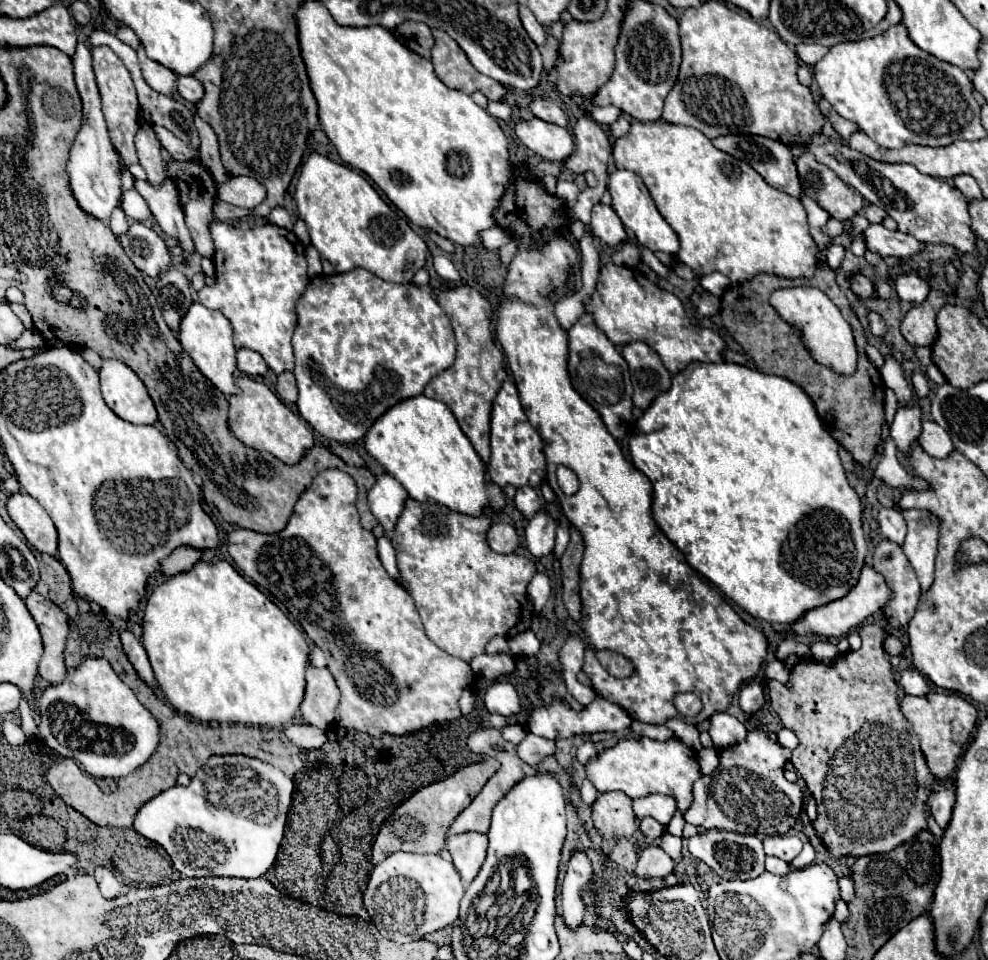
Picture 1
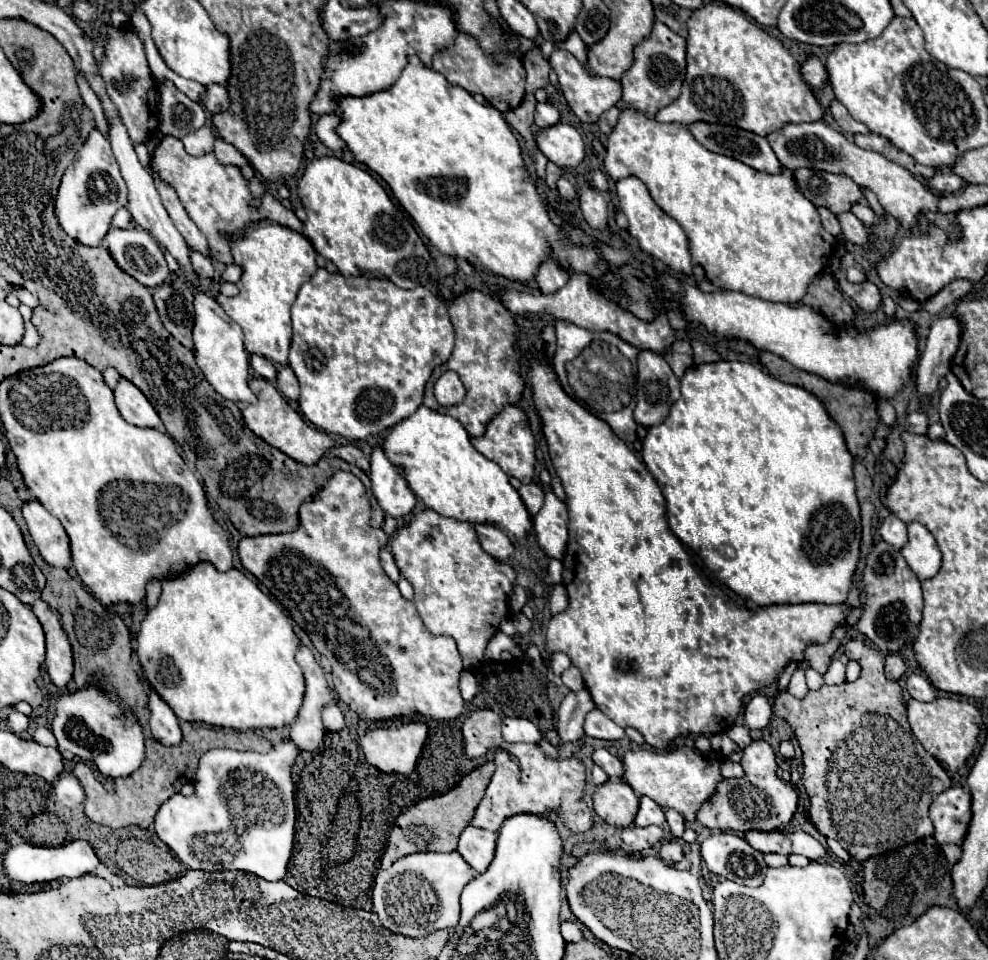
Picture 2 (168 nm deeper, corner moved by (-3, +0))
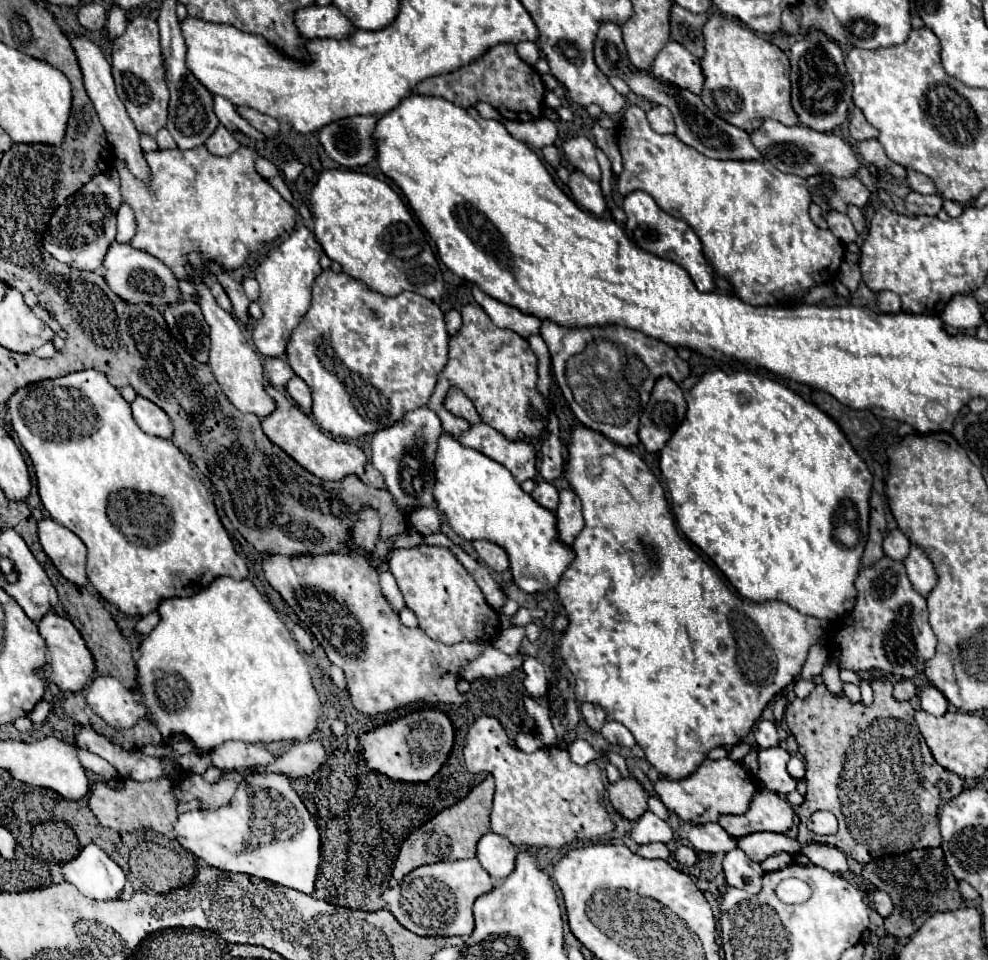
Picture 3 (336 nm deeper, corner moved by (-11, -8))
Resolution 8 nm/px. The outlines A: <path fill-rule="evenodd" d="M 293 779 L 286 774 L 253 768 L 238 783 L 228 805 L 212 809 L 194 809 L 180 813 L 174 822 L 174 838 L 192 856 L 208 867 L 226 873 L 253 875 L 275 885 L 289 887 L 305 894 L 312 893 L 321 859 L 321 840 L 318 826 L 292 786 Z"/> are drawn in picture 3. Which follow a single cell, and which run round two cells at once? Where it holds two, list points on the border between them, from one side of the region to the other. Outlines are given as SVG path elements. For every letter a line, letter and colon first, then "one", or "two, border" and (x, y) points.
A: one

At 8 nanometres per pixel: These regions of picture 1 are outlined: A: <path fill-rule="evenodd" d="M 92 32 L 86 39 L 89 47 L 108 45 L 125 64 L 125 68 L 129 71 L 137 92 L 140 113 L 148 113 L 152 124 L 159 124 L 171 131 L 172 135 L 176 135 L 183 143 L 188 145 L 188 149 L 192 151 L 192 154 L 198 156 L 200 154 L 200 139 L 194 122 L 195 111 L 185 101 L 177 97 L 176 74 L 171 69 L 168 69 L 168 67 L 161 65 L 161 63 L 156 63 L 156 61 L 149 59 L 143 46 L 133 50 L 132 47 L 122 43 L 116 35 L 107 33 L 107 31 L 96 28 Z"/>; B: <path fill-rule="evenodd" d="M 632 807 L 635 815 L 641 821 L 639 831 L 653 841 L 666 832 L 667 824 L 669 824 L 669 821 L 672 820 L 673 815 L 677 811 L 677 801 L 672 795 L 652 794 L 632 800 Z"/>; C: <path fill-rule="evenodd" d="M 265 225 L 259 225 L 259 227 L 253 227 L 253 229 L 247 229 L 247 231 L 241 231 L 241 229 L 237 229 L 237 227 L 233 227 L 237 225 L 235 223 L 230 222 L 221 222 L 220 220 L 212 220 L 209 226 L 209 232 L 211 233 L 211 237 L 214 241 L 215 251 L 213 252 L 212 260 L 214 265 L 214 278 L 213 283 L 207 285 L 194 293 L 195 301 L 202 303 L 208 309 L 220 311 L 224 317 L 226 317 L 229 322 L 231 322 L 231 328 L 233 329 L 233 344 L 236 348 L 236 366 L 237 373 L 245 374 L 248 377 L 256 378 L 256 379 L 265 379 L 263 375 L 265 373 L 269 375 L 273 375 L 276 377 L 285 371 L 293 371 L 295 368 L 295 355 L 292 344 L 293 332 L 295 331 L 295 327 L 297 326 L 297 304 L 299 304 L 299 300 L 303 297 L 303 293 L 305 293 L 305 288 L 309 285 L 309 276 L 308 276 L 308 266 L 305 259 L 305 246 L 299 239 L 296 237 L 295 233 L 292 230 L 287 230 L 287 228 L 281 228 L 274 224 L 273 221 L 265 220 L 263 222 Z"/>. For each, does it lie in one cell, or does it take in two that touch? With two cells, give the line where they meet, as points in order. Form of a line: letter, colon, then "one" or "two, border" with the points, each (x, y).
A: two, border (136, 50), (137, 60), (144, 80), (158, 92), (176, 97)
B: two, border (640, 820), (644, 816), (652, 816), (665, 826)
C: two, border (236, 348), (247, 347), (256, 350), (268, 366), (270, 372)

